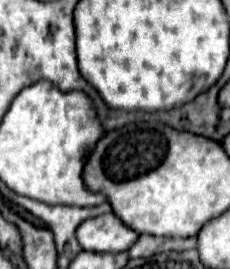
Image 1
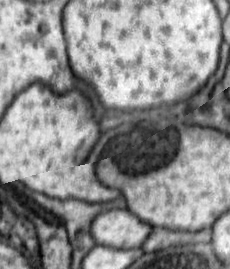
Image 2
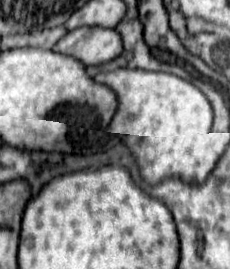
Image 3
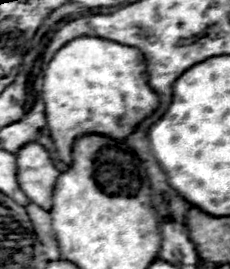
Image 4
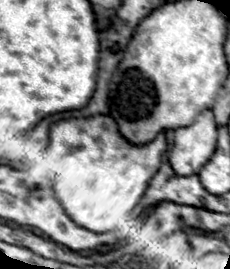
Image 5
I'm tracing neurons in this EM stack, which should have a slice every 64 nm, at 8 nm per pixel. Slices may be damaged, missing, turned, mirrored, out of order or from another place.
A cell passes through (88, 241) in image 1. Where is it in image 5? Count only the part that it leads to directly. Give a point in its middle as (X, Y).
(194, 146)

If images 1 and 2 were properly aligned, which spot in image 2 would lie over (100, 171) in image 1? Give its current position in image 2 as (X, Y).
(108, 169)

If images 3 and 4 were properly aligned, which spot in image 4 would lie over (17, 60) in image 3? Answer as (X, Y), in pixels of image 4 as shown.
(63, 236)

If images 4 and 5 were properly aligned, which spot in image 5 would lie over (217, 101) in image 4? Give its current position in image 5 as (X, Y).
(11, 87)

